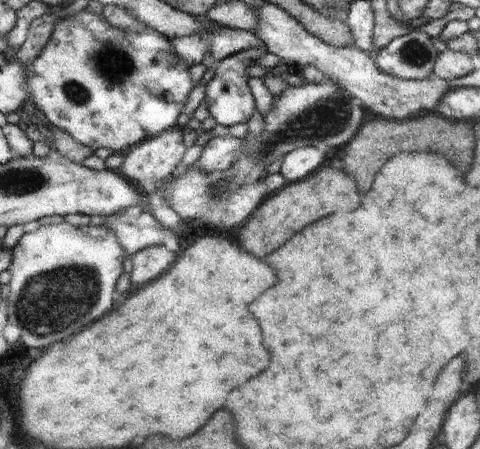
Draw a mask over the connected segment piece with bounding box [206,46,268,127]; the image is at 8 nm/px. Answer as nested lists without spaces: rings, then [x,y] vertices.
[[[260,46],[234,55],[228,53],[224,59],[217,61],[216,76],[214,76],[214,80],[209,80],[207,84],[206,101],[209,104],[211,115],[218,120],[219,124],[230,127],[246,123],[248,118],[257,110],[256,104],[254,104],[254,96],[248,85],[247,68],[256,64],[257,60],[267,53],[267,48]]]

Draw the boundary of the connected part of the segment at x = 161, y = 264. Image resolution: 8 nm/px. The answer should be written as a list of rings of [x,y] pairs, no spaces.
[[[154,246],[133,256],[134,268],[131,272],[132,280],[136,286],[144,286],[154,282],[162,274],[170,270],[177,262],[177,253],[168,250],[166,246]]]

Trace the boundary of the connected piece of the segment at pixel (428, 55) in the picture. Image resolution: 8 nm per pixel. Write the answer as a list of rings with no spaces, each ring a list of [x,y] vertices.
[[[415,29],[381,48],[374,62],[379,72],[398,79],[422,80],[433,77],[439,53],[428,34]]]

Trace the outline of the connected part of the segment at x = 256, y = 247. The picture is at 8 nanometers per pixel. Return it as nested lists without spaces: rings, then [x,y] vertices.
[[[327,161],[307,179],[288,184],[287,188],[276,192],[256,210],[251,220],[244,224],[237,232],[238,238],[242,238],[244,248],[248,252],[256,252],[256,256],[268,256],[276,248],[280,248],[286,240],[290,240],[296,232],[300,232],[304,226],[320,220],[322,216],[336,214],[336,212],[352,212],[360,206],[356,180],[342,169],[333,170]]]

